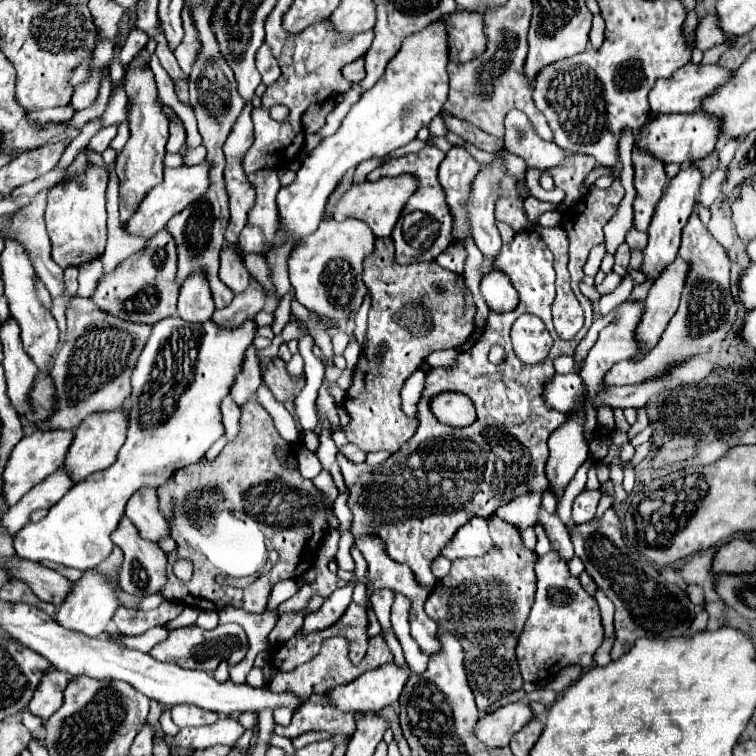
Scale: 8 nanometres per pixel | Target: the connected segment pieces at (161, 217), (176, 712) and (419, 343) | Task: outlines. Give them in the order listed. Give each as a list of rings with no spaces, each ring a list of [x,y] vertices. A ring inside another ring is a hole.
[[[201,162],[197,166],[179,166],[179,168],[165,168],[165,180],[155,186],[141,202],[137,212],[131,216],[131,220],[125,224],[125,232],[129,234],[141,234],[145,238],[151,238],[159,230],[165,228],[165,224],[179,214],[185,206],[189,206],[193,200],[201,198],[205,190],[209,190],[211,180],[209,180],[211,166],[207,162]]]
[[[177,704],[171,708],[171,718],[173,722],[183,728],[183,726],[205,726],[217,720],[217,714],[201,710],[199,706],[185,706],[185,704]]]
[[[377,238],[375,252],[365,260],[363,282],[371,294],[371,310],[369,310],[369,328],[367,328],[367,348],[363,350],[359,364],[353,374],[353,386],[347,390],[345,410],[351,416],[351,424],[345,428],[345,436],[351,444],[359,446],[363,452],[379,452],[387,450],[395,454],[417,430],[417,420],[409,420],[401,410],[399,390],[407,376],[411,376],[423,360],[435,352],[445,348],[455,348],[463,344],[473,334],[473,316],[475,308],[471,308],[473,300],[467,292],[465,282],[459,274],[453,274],[441,268],[437,262],[411,262],[401,266],[393,258],[393,240]]]

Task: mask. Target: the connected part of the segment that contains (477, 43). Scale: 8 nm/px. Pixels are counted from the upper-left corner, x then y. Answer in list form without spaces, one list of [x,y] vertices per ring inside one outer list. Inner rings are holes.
[[[455,12],[447,18],[449,58],[453,62],[471,62],[485,54],[485,20],[477,12]]]

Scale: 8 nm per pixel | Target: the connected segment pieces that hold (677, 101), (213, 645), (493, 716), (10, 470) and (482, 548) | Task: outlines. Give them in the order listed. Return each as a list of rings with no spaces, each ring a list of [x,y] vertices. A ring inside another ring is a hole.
[[[689,62],[687,66],[679,68],[671,78],[661,78],[655,82],[653,90],[649,92],[649,104],[651,104],[651,112],[659,112],[659,114],[669,114],[669,112],[693,112],[697,110],[697,106],[701,106],[701,98],[705,98],[705,94],[713,94],[713,90],[717,90],[717,86],[721,86],[721,82],[725,82],[725,78],[729,78],[729,74],[735,72],[727,72],[721,66],[701,66],[701,64],[693,64]]]
[[[191,624],[187,628],[171,630],[169,636],[151,648],[151,656],[161,662],[171,662],[177,666],[185,666],[191,670],[203,670],[213,672],[219,664],[219,660],[227,660],[231,652],[241,650],[247,644],[247,634],[241,626],[219,626],[217,630],[203,630],[197,624]]]
[[[515,702],[501,706],[499,710],[483,716],[477,722],[477,738],[491,750],[499,746],[509,746],[513,734],[517,734],[527,722],[533,720],[533,710],[525,702]]]
[[[35,430],[33,434],[21,438],[21,442],[13,448],[7,468],[3,472],[3,480],[5,480],[3,498],[7,500],[7,504],[9,506],[17,504],[35,484],[39,484],[57,468],[61,468],[71,442],[73,442],[73,430]]]
[[[473,518],[461,526],[453,542],[443,548],[443,556],[451,561],[457,558],[477,558],[489,550],[493,550],[493,540],[487,532],[487,520]]]

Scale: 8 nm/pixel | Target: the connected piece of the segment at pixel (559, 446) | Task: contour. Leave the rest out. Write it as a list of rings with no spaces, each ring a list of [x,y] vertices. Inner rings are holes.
[[[573,416],[549,438],[547,478],[551,486],[557,490],[557,498],[563,494],[563,488],[587,456],[589,448],[583,438],[583,418]]]

